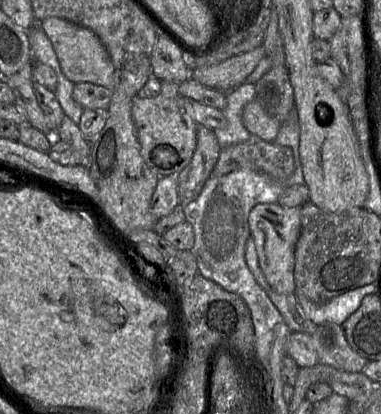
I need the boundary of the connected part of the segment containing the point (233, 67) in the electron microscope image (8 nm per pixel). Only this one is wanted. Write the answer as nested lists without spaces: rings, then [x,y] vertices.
[[[260,46],[251,51],[232,56],[219,64],[191,69],[191,78],[211,89],[231,91],[246,82],[246,78],[264,57],[265,51]]]

